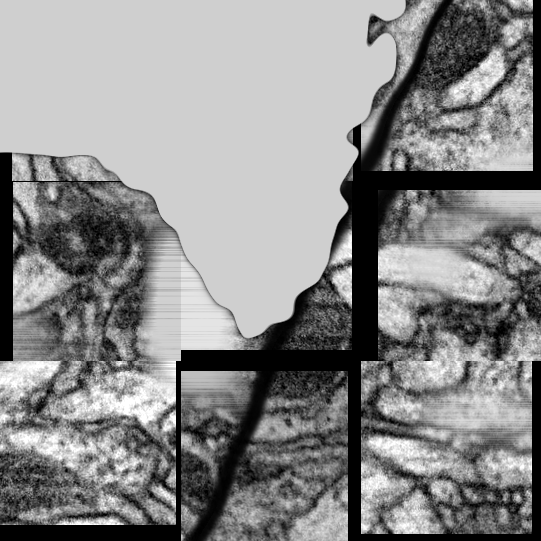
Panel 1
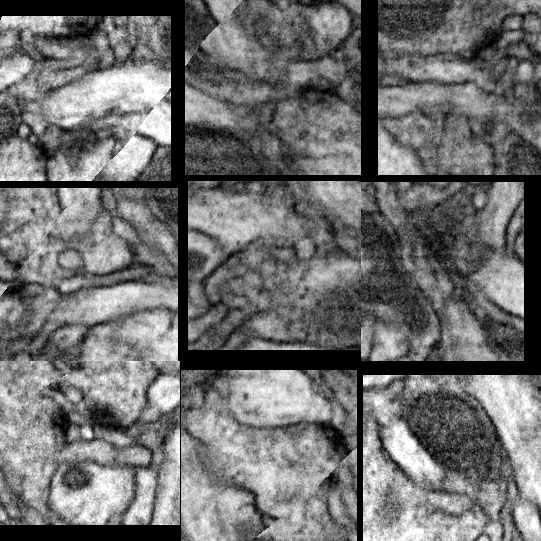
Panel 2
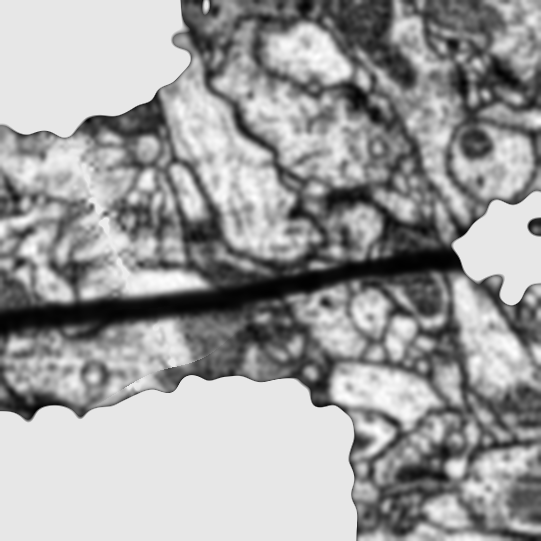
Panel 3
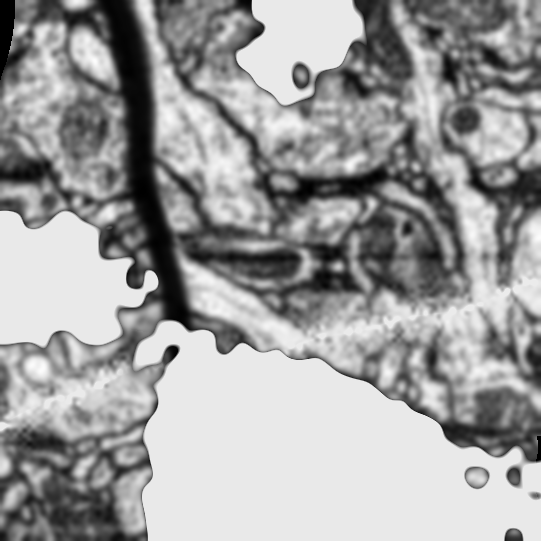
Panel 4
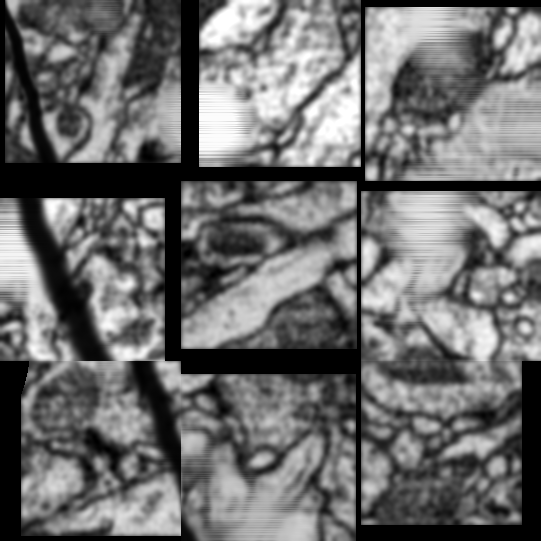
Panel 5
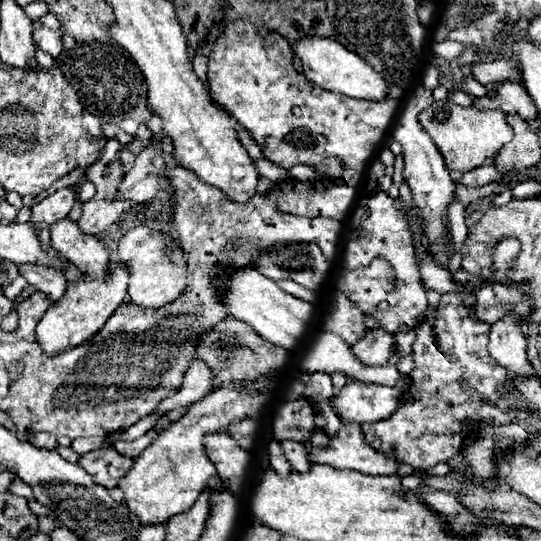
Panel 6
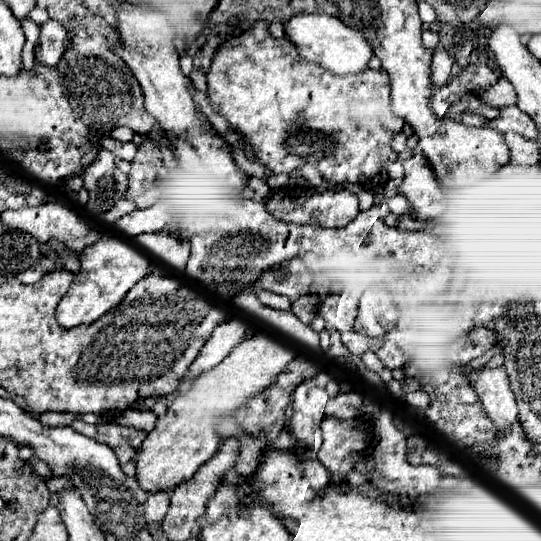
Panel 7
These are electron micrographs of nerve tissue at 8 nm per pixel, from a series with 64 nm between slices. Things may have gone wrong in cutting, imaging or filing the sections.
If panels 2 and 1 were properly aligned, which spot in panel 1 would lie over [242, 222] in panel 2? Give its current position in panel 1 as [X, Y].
[132, 399]

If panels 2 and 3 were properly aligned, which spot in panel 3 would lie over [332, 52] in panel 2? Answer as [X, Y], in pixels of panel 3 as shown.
[364, 253]

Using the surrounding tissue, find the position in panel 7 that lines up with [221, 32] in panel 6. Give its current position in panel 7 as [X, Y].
[219, 36]

